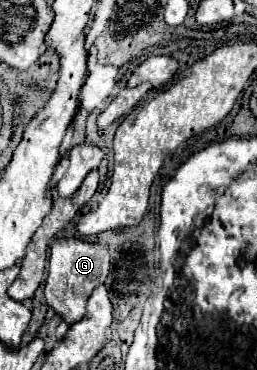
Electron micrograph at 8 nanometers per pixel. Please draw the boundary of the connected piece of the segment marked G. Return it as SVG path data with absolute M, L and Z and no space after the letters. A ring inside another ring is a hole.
M64 238L54 240L50 246L50 268L46 278L44 296L48 306L68 324L78 322L86 314L86 302L92 294L92 290L100 284L104 284L108 270L110 270L110 252L108 246L102 244L90 244L78 238Z

